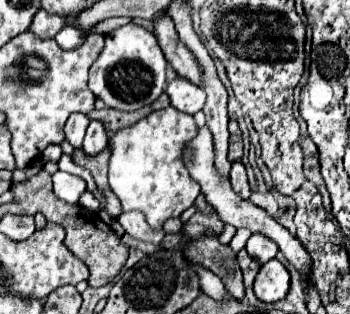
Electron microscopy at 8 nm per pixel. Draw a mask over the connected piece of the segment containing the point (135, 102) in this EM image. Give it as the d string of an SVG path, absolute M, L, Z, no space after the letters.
M126 24L106 34L106 46L90 68L88 86L108 108L130 112L142 106L150 106L164 92L166 80L168 62L162 54L162 48L158 46L156 36L142 26Z

